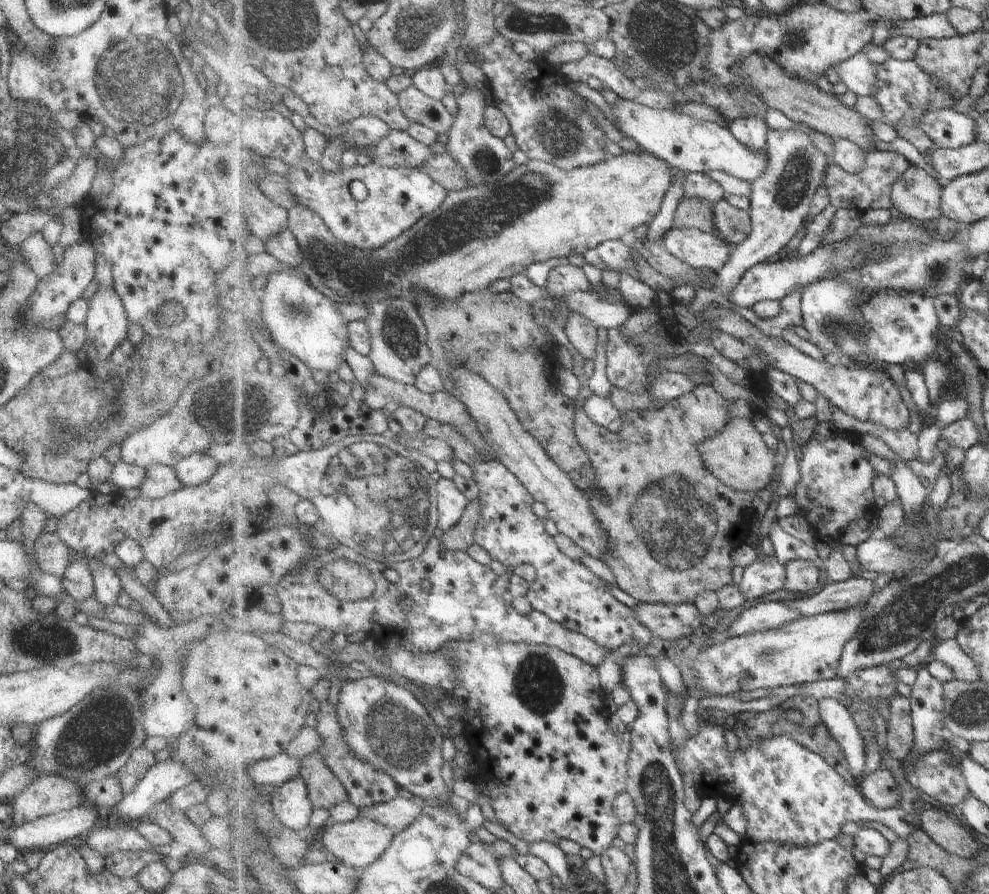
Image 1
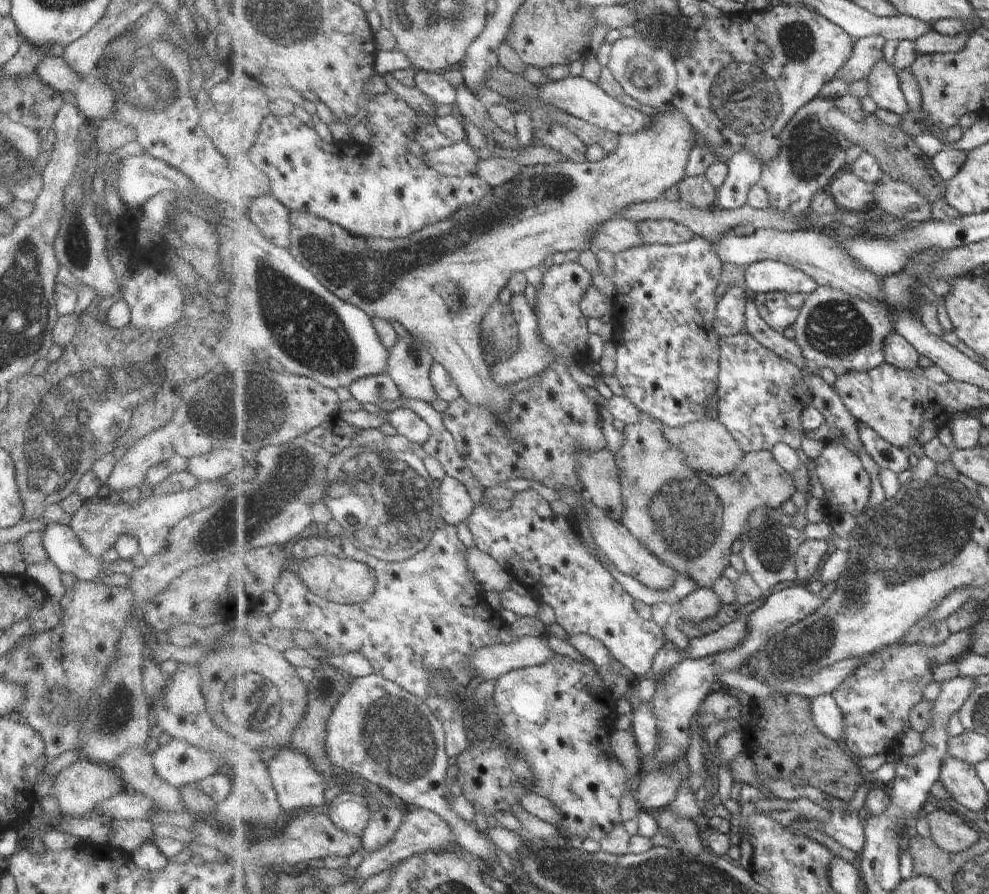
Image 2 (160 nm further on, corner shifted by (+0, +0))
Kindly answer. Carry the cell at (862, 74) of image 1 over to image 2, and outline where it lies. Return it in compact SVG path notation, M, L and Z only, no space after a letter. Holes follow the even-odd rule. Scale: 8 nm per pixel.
M883 58L875 64L865 79L869 80L872 88L870 97L879 108L901 116L910 111L910 104L901 88L897 70L889 66Z

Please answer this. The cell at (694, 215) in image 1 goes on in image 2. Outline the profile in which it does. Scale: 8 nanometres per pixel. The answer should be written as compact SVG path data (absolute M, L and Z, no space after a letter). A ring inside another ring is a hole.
M705 174L685 177L678 183L681 199L699 208L714 208L717 206L718 190Z

